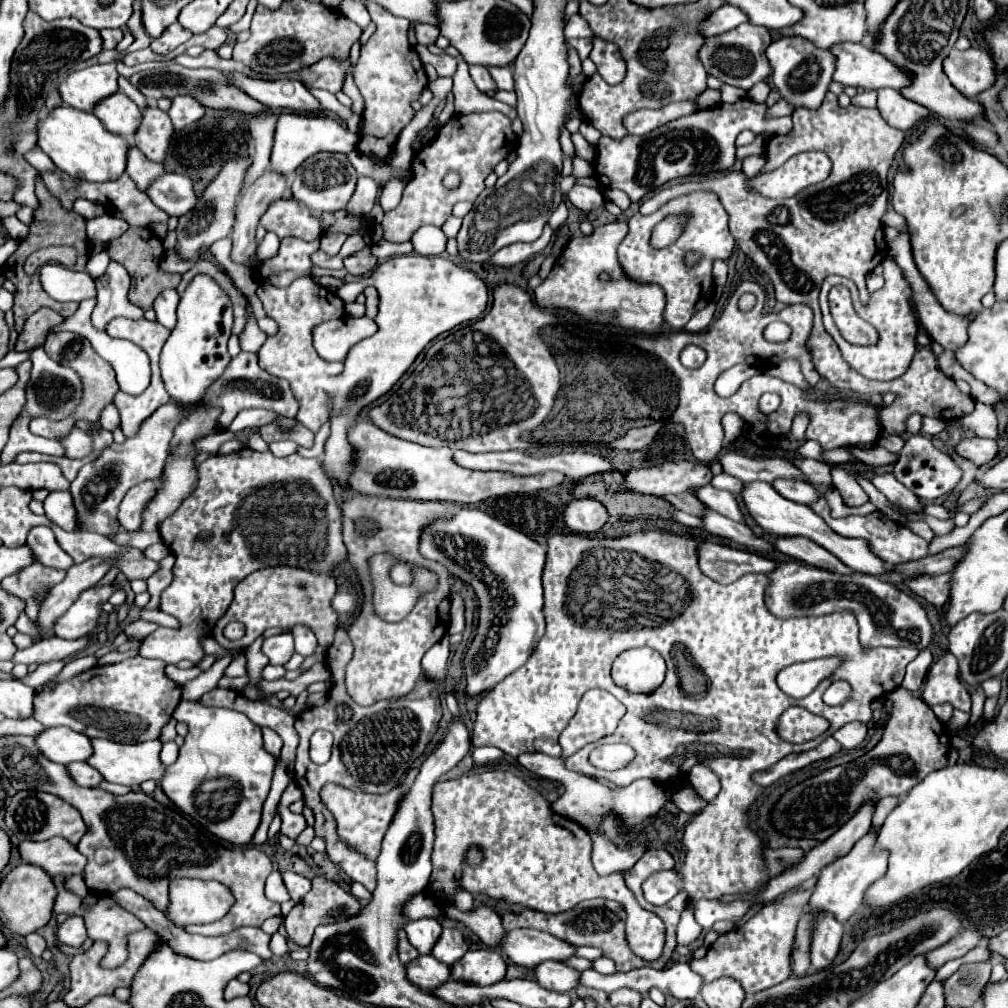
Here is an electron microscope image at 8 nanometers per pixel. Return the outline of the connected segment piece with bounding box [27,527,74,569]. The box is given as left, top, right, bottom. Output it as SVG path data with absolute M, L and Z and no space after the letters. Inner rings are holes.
M45 527L31 529L31 533L27 537L27 545L33 551L35 561L39 561L45 567L67 569L74 564L73 561L69 561L69 555L57 545L53 533L49 533L49 529L45 529Z

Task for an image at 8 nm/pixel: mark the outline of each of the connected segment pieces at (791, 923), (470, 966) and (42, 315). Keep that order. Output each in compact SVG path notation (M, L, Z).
M801 891L785 897L779 903L765 905L741 929L719 935L719 939L707 949L707 955L701 959L691 959L689 967L697 975L701 975L703 983L711 983L713 979L719 977L733 977L741 983L745 993L757 993L785 981L791 975L791 967L793 967L797 921L809 897L811 891Z
M479 949L467 951L451 965L451 979L473 985L493 985L505 977L505 971L507 965L499 951Z
M39 309L37 313L33 313L33 315L27 319L27 323L25 323L25 327L23 327L23 333L21 333L19 339L17 339L15 349L17 349L17 351L29 351L29 349L43 347L47 333L49 333L53 327L61 325L61 321L65 321L65 319L63 319L59 313L55 313L55 311L51 311L51 309Z

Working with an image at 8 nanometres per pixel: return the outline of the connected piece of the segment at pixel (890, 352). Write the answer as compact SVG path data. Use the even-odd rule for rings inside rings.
M885 259L883 261L883 277L885 277L885 285L883 289L871 293L871 299L867 304L863 304L859 299L859 293L855 283L845 279L845 277L829 276L825 279L821 286L819 294L819 305L823 316L823 324L826 331L835 337L835 343L841 349L843 359L863 377L871 377L877 381L891 381L899 375L903 375L911 363L913 353L917 351L917 343L915 343L915 335L917 335L917 319L913 313L913 305L911 305L911 289L909 283L905 281L901 269L895 265L895 261ZM835 285L845 285L851 291L852 302L855 311L862 319L869 321L875 329L879 329L879 341L873 345L853 345L849 341L845 341L841 337L841 333L836 329L833 317L830 313L828 295L829 291ZM867 347L871 347L871 351L867 351ZM877 347L883 347L883 351L877 351Z

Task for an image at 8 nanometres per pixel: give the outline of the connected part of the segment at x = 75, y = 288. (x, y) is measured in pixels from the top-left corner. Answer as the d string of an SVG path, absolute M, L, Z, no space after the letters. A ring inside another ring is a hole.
M47 263L39 271L45 293L55 301L83 301L95 295L95 283L87 273L65 269L59 263Z

